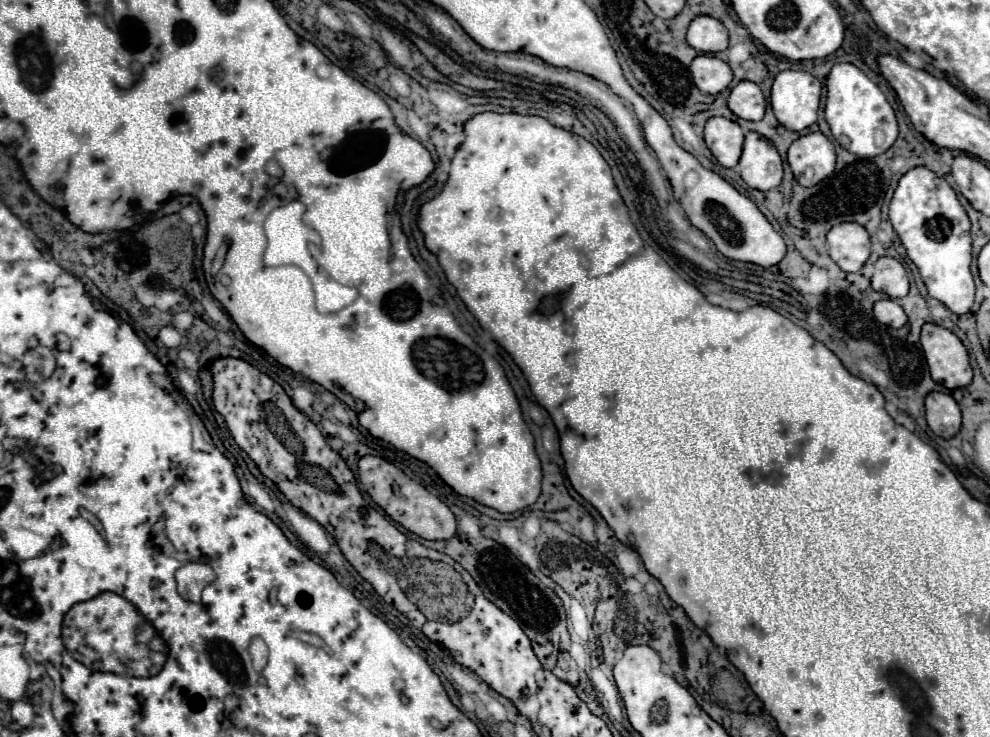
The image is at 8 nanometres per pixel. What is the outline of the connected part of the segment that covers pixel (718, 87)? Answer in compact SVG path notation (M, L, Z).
M710 54L696 56L690 66L690 72L692 72L694 84L708 94L718 94L732 82L730 66L724 60Z

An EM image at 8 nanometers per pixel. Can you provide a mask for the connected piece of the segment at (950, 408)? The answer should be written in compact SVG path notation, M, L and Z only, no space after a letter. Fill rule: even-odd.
M930 392L926 396L926 420L934 434L942 438L952 438L960 430L960 408L950 394Z

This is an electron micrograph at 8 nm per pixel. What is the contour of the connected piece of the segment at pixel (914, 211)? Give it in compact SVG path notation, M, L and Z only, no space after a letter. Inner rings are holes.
M924 166L908 170L894 190L894 198L890 202L890 222L910 260L918 266L928 294L944 302L954 314L970 312L974 304L974 280L970 272L970 218L952 186Z

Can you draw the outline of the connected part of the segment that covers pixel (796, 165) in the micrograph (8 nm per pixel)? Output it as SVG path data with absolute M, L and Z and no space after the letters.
M822 132L804 134L788 148L788 164L802 186L816 186L834 172L834 144Z

